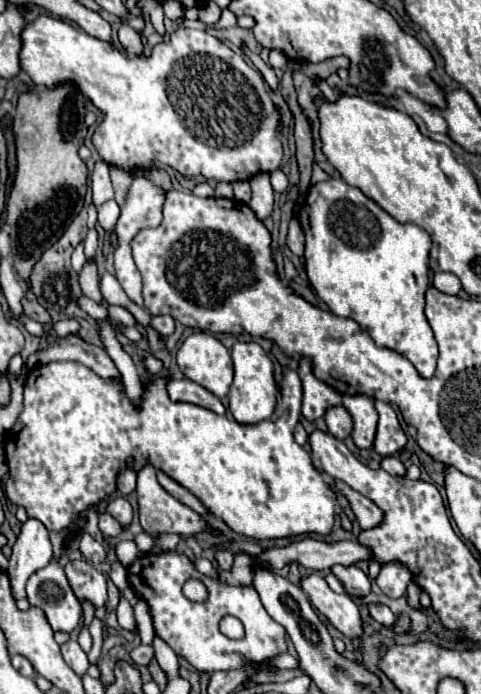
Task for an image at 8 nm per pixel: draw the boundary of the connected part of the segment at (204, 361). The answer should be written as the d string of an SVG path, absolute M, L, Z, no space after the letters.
M191 334L177 352L179 370L219 398L225 398L233 382L231 352L211 334Z

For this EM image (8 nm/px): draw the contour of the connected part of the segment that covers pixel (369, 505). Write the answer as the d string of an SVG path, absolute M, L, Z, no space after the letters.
M335 480L335 492L339 492L341 496L347 498L347 502L349 502L349 506L351 506L351 510L353 510L353 514L355 514L355 518L361 524L363 530L373 528L375 524L381 522L383 512L369 498L365 498L363 494L355 492L353 488L349 488L347 484L343 484L339 480Z

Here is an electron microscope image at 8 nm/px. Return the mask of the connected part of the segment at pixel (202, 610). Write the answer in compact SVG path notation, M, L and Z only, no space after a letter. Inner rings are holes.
M161 552L161 554L145 554L141 560L141 570L127 570L129 584L139 596L149 604L155 632L177 652L177 656L187 658L201 672L215 670L239 670L249 662L255 668L273 670L271 660L277 654L287 652L285 630L277 624L267 610L263 608L259 594L253 586L225 586L219 580L213 580L195 572L189 558L179 556L177 552ZM189 580L201 580L209 592L205 602L193 602L183 594L183 584ZM223 616L235 616L245 626L245 636L241 640L231 640L219 632L219 620Z

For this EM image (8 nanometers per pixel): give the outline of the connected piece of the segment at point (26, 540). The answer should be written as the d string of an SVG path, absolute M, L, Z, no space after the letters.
M29 518L25 524L21 524L21 534L17 536L17 542L13 546L13 554L9 558L7 576L11 582L11 592L15 598L15 604L19 610L29 610L25 584L29 576L41 568L45 568L53 558L49 532L39 524L39 520Z

